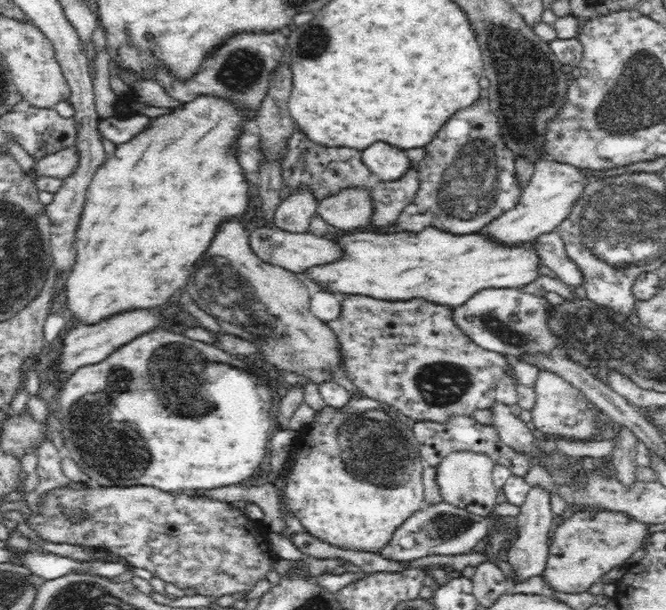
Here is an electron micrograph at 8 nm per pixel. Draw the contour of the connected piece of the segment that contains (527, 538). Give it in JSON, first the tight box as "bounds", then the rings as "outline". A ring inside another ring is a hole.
{"bounds":[506,487,555,580],"outline":[[[531,487],[526,500],[519,506],[520,512],[516,516],[516,538],[506,549],[506,562],[515,572],[515,580],[526,580],[531,576],[538,576],[545,571],[550,546],[548,545],[550,528],[555,514],[550,509],[550,495],[545,489]]]}

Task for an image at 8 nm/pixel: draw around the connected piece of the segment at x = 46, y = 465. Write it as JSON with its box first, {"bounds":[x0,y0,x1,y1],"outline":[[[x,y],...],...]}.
{"bounds":[37,440,71,493],"outline":[[[51,440],[42,441],[37,449],[37,475],[40,492],[48,493],[52,489],[68,486],[71,480],[64,475],[62,471],[61,460],[63,459],[63,450],[58,450]]]}

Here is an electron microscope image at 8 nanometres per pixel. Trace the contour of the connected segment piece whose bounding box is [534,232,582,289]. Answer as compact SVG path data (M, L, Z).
M555 232L542 234L534 240L534 249L540 255L540 262L550 268L564 284L572 289L582 286L582 271L566 254L560 235Z

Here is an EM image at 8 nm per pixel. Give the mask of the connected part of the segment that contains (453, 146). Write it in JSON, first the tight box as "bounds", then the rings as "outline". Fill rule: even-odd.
{"bounds":[396,97,523,236],"outline":[[[478,97],[474,104],[462,108],[462,112],[452,116],[424,150],[426,157],[418,166],[418,179],[421,184],[414,201],[406,206],[396,220],[398,232],[418,233],[424,228],[436,228],[458,236],[480,233],[487,225],[518,205],[523,188],[517,181],[515,155],[502,138],[501,125],[488,97]]]}

